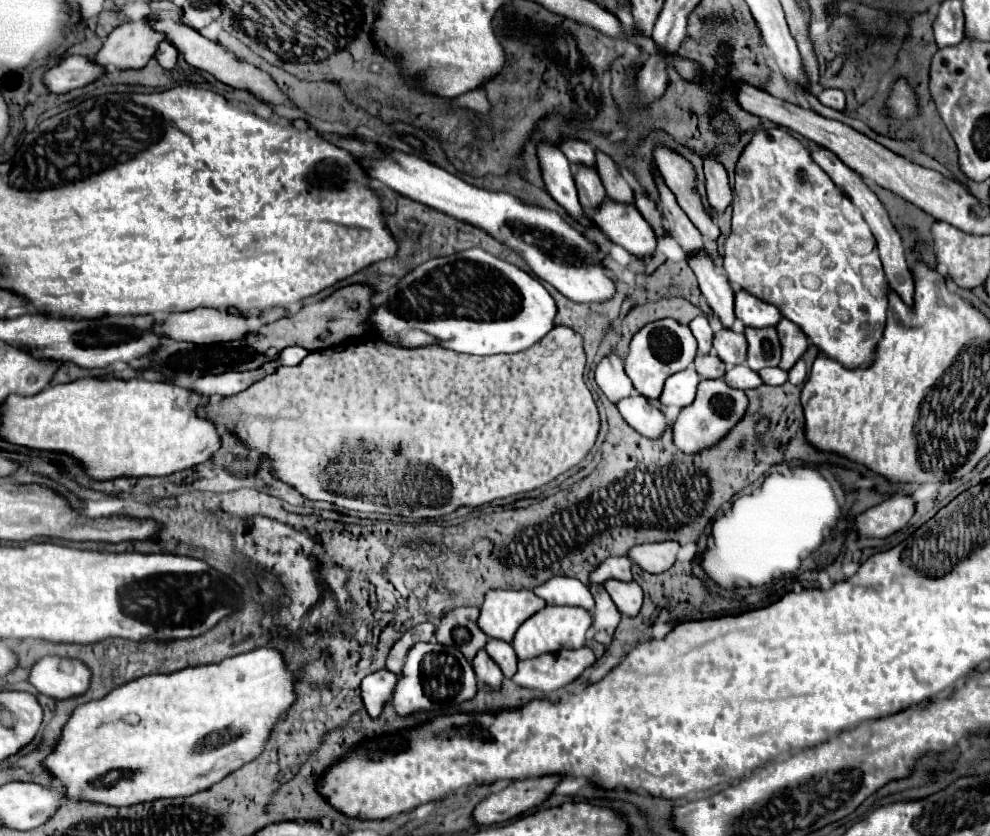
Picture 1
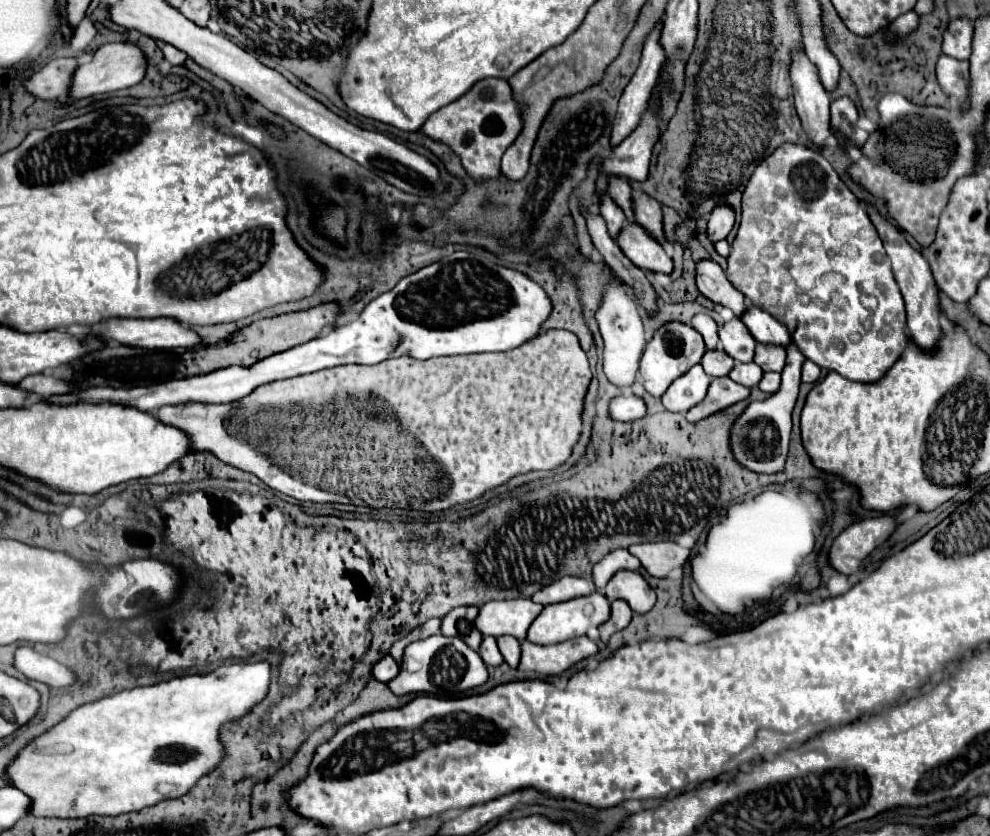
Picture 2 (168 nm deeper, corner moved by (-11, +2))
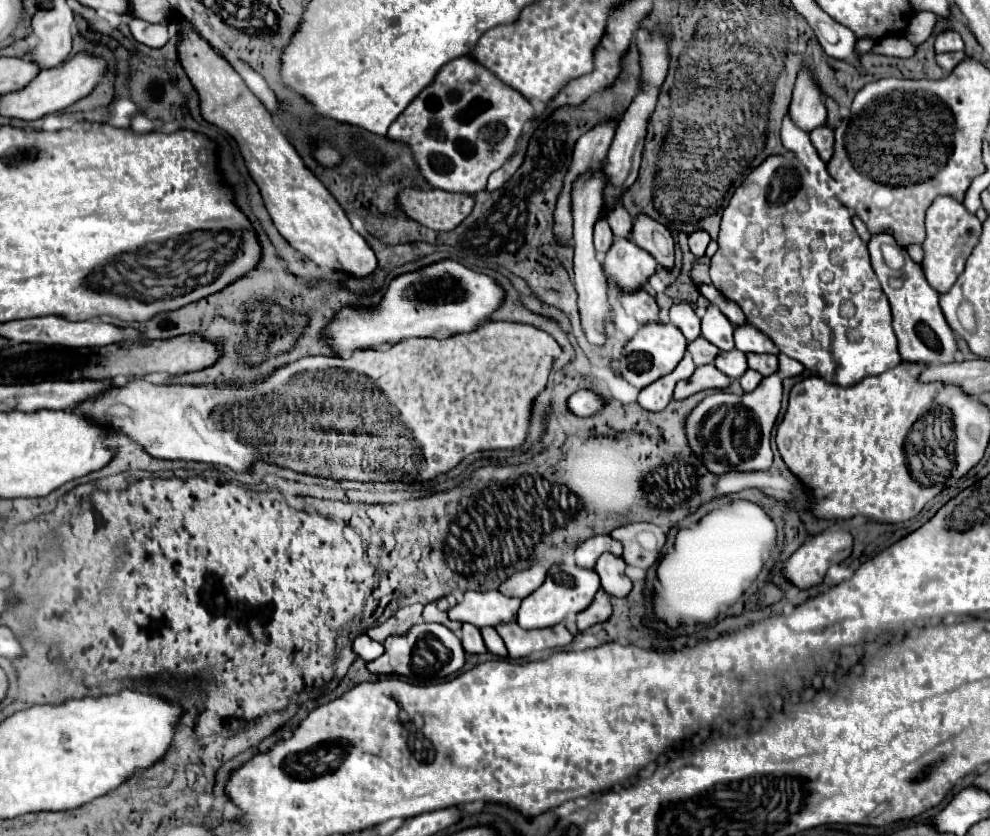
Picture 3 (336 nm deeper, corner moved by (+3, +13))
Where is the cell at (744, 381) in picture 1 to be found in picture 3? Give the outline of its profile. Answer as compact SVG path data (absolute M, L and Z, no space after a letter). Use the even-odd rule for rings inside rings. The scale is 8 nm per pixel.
M733 349L733 351L721 351L715 359L715 367L719 371L723 371L725 375L729 375L731 379L739 379L749 367L747 367L747 357L745 353L741 353L739 349Z

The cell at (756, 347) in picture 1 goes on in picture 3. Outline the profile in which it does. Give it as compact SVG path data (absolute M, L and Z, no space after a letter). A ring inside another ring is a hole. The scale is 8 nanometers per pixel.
M747 353L747 361L749 361L749 367L759 371L763 377L777 371L777 355L771 355L771 353Z

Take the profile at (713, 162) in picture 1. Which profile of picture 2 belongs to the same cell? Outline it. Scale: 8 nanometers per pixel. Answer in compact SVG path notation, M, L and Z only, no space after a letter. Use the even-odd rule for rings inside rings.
M721 202L719 206L715 206L715 210L709 216L709 222L707 222L707 238L713 244L719 242L719 240L723 240L723 238L727 238L727 234L733 228L733 224L735 224L733 210L727 204Z

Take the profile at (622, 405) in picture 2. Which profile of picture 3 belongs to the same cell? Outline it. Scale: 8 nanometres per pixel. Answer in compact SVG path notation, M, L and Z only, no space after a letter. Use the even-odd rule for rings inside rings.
M581 389L573 393L573 397L569 397L567 401L567 407L579 417L589 417L591 413L601 411L605 405L607 405L607 399L591 389Z

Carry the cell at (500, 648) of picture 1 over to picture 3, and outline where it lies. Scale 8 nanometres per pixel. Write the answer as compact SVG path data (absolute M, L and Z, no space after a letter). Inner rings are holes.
M485 627L481 629L481 635L483 635L483 641L487 645L487 649L499 657L507 657L507 649L505 649L505 643L501 641L499 633L495 631L495 627Z

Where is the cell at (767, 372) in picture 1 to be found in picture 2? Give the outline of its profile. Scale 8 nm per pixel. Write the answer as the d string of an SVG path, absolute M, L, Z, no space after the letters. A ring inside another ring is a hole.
M767 372L761 382L759 382L759 388L767 394L775 394L779 390L779 384L781 384L781 374L775 374L775 372Z

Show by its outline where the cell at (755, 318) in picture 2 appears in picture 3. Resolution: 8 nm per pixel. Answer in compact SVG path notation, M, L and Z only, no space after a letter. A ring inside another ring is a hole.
M737 325L735 327L735 347L739 351L755 351L755 353L779 353L777 345L773 345L773 341L769 341L769 337L765 337L765 333L761 333L755 325Z

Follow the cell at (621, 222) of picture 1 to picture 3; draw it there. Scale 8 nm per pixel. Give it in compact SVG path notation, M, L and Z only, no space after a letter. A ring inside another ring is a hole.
M615 239L603 259L603 269L609 275L609 283L623 291L639 289L657 269L657 261L643 249L637 249L633 241Z

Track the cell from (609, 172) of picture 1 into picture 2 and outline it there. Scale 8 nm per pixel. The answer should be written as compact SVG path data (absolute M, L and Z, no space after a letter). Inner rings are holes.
M635 196L635 222L657 242L665 242L663 232L663 214L657 200L651 200L649 196Z

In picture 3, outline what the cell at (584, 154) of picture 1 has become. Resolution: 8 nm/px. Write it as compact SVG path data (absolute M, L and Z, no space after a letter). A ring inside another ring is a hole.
M617 201L617 209L613 209L613 213L609 213L607 221L609 221L611 231L613 231L615 237L629 237L629 231L631 231L631 225L633 225L633 217L629 217L629 213L625 211L621 201Z

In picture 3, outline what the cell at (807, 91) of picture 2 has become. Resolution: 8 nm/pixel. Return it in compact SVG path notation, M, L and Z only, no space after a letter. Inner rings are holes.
M789 113L783 117L781 141L811 173L827 171L827 165L817 157L817 151L813 149L813 145L809 141L809 133L805 133L803 129L797 129L797 125L793 125L793 119L789 117Z

